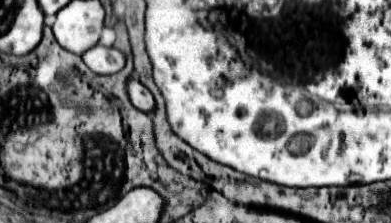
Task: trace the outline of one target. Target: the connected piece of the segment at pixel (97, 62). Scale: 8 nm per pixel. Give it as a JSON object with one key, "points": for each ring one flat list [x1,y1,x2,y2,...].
{"points":[[95,45,93,49,87,49,81,55,83,63,97,75,111,75,123,69,125,65,125,57,121,51,117,51,115,47,103,47,103,45]]}

